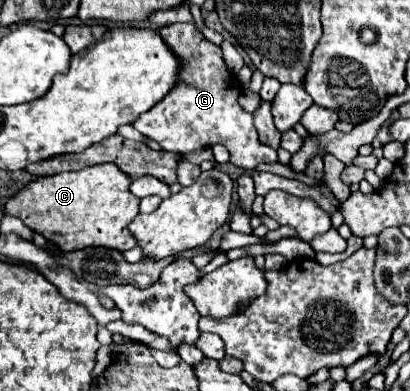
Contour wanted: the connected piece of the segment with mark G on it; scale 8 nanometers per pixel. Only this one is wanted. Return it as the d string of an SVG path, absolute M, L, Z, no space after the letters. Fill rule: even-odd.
M194 23L166 25L160 29L160 35L184 65L182 83L178 85L180 89L172 89L172 93L168 93L160 105L142 113L134 121L134 127L142 135L154 139L164 151L184 155L200 147L222 143L230 151L230 163L246 171L254 171L260 163L276 163L276 149L260 143L252 115L244 113L244 109L238 105L242 85L228 73L220 47L208 41Z

